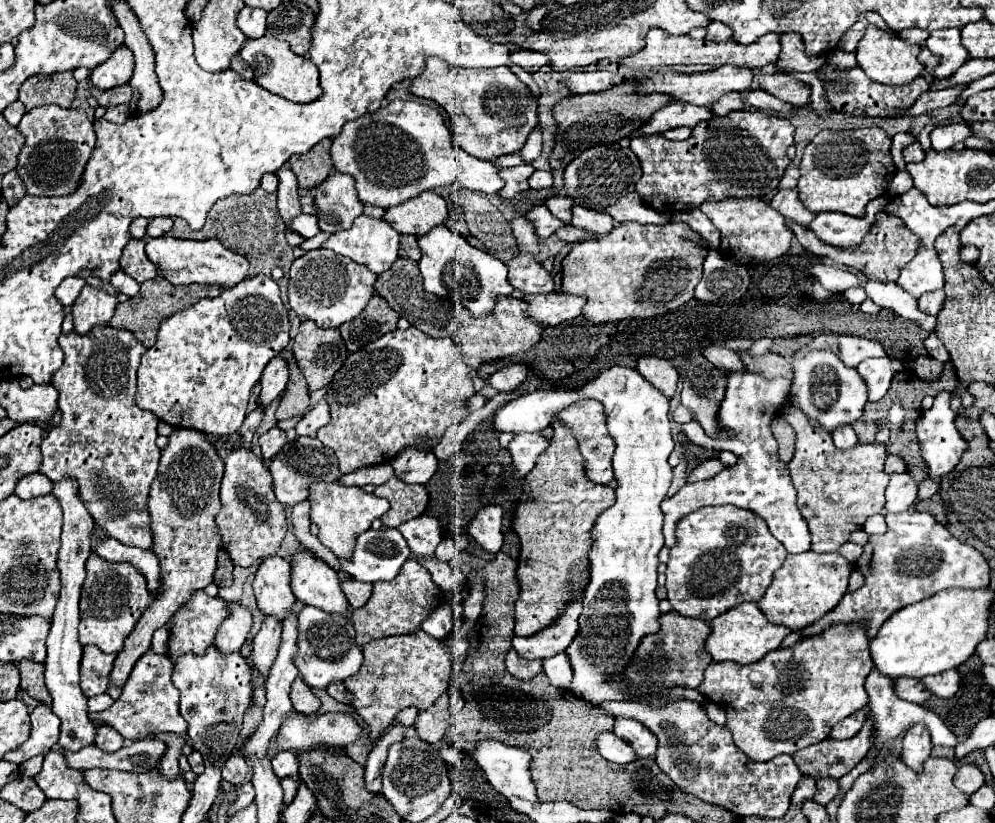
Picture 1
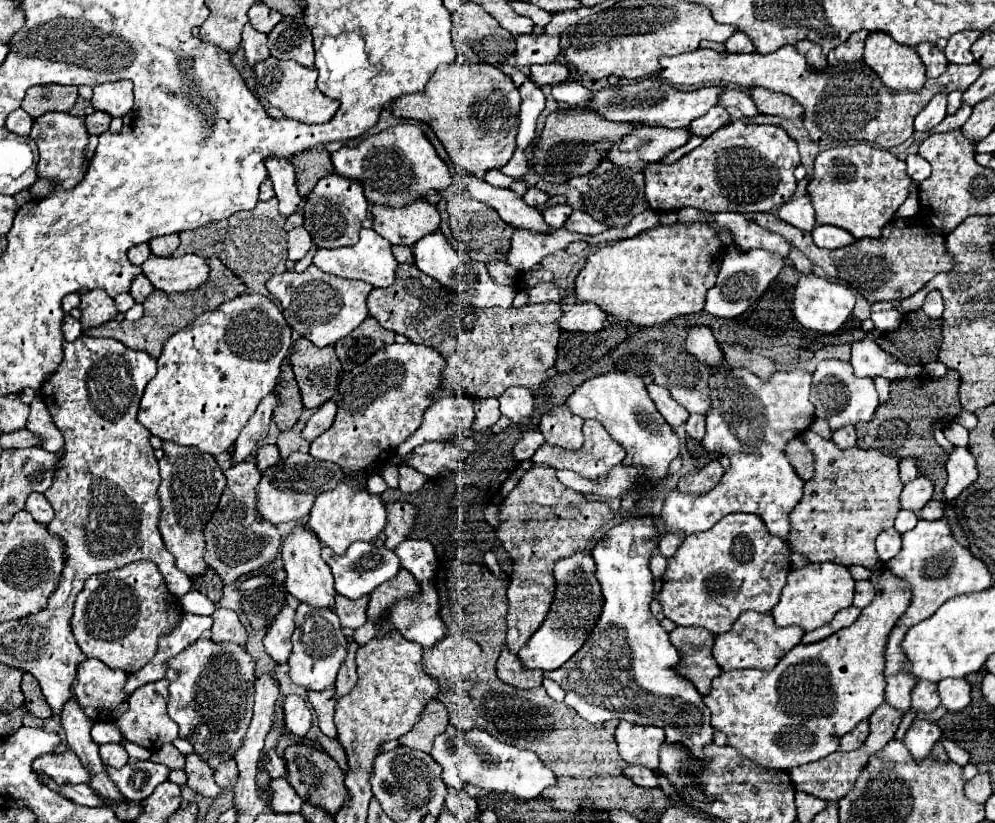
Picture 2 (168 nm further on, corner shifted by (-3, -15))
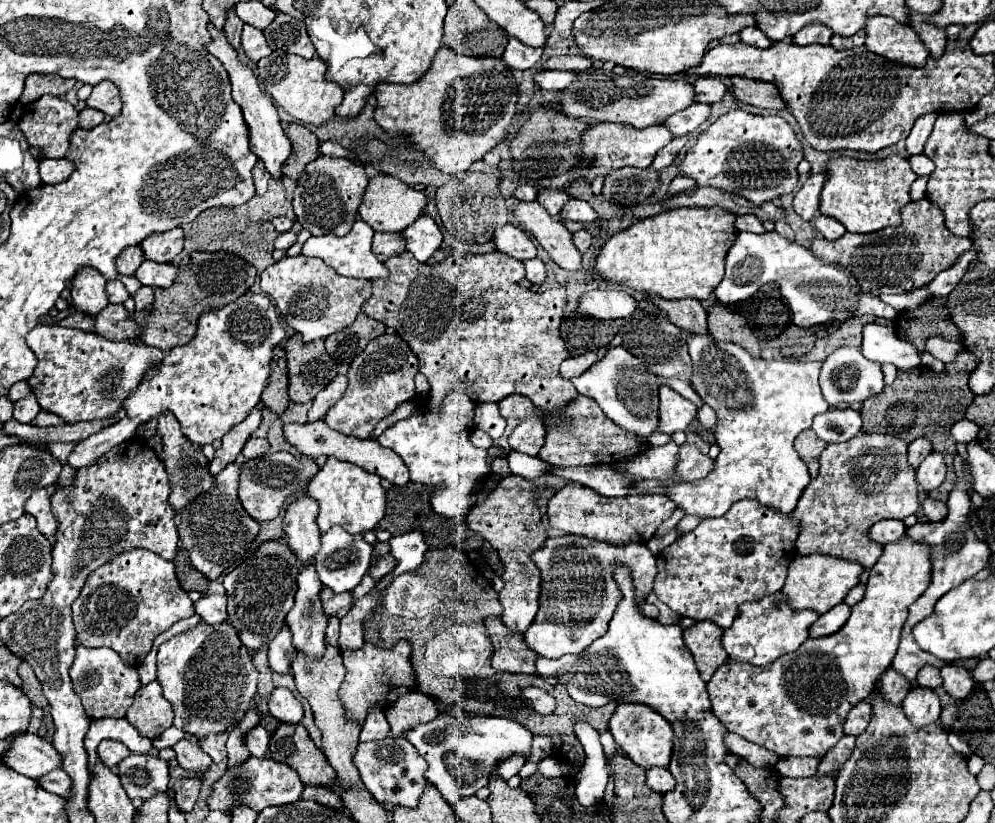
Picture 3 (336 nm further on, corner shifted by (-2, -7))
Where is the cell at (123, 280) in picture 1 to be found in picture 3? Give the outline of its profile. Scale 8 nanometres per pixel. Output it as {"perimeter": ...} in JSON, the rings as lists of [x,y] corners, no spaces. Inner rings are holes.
{"perimeter":[[[111,280],[111,282],[107,282],[107,296],[109,296],[111,304],[123,304],[129,298],[129,292],[123,286],[123,282]]]}

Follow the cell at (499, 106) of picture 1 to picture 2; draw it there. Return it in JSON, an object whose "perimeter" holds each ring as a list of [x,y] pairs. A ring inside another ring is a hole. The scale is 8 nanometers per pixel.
{"perimeter":[[[456,62],[456,64],[440,64],[432,78],[428,80],[426,88],[416,94],[402,94],[392,102],[392,114],[396,118],[410,118],[418,122],[426,122],[434,134],[438,136],[440,144],[448,152],[454,168],[466,174],[484,174],[492,168],[502,168],[516,150],[516,132],[518,132],[518,112],[520,112],[520,94],[510,76],[490,64],[470,64],[470,62]]]}

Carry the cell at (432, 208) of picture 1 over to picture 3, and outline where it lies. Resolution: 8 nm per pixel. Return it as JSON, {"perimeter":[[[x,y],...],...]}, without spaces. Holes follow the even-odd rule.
{"perimeter":[[[379,174],[379,176],[369,180],[363,202],[359,206],[359,216],[375,232],[403,232],[403,228],[413,224],[415,218],[419,218],[423,214],[425,206],[427,206],[427,198],[425,198],[423,192],[419,192],[415,188],[409,188],[407,184],[403,184],[401,180],[397,180],[393,176]]]}

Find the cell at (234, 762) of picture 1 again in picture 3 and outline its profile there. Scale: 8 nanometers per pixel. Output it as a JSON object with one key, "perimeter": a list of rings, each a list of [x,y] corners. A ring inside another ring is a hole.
{"perimeter":[[[217,734],[217,736],[209,736],[205,740],[199,740],[199,746],[213,758],[215,764],[219,764],[221,760],[227,758],[225,742],[227,742],[227,734]]]}

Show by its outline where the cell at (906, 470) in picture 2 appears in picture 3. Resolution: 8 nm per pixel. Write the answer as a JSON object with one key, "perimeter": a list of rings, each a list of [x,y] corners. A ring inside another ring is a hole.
{"perimeter":[[[917,438],[915,442],[911,442],[911,444],[909,444],[909,452],[907,452],[907,462],[909,462],[909,466],[917,468],[929,452],[931,452],[931,444],[929,444],[927,440]]]}

